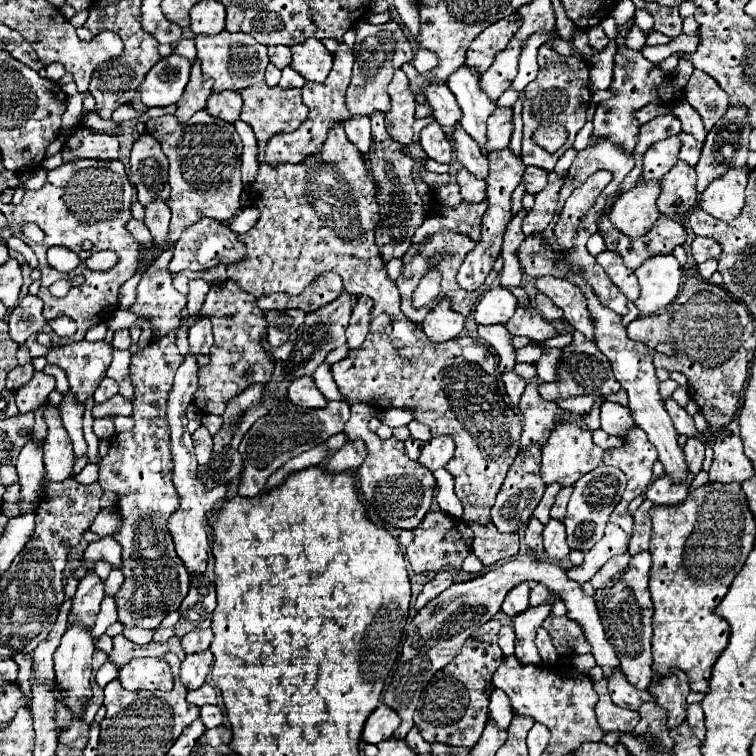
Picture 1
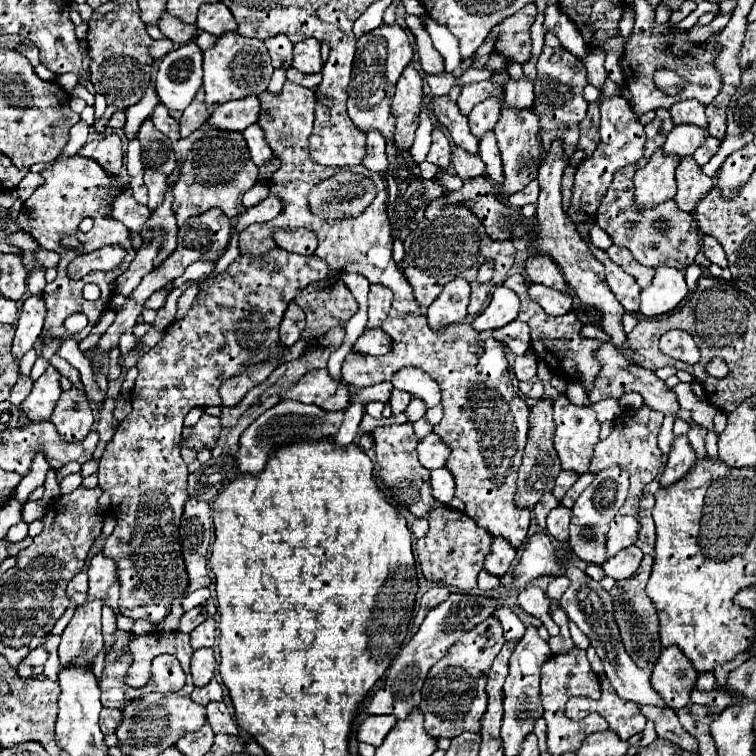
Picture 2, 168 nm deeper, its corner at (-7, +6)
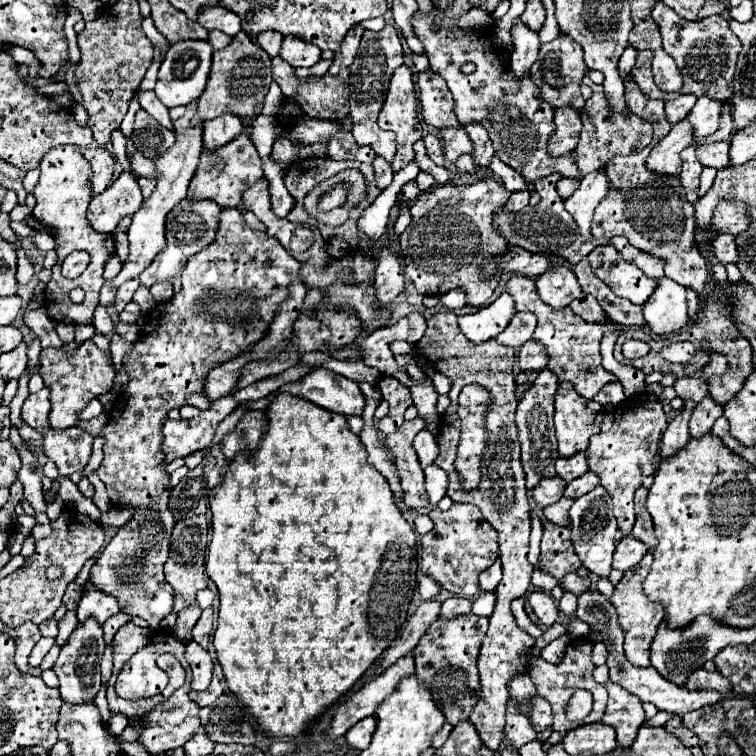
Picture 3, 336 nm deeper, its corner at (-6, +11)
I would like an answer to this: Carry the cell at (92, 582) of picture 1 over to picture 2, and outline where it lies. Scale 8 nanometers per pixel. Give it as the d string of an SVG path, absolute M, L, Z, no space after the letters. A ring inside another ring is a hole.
M101 600L85 602L75 610L73 620L67 624L61 644L59 644L59 662L79 662L79 666L91 666L97 654L103 650L101 634Z

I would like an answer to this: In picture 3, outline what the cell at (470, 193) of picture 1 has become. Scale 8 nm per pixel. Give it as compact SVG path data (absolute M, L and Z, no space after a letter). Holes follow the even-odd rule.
M444 129L440 139L444 139L444 157L450 163L456 163L462 155L474 155L474 145L464 129Z

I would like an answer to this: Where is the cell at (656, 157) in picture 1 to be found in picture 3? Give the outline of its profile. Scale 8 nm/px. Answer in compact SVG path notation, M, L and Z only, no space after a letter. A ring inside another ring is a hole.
M700 97L696 101L694 109L686 117L694 129L694 141L702 141L704 137L710 137L718 129L720 107L722 101L714 101L710 97Z

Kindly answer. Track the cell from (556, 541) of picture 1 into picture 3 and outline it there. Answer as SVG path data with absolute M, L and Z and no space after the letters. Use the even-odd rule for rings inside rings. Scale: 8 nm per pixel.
M562 497L558 503L544 507L544 517L546 517L550 523L568 527L568 525L570 525L570 517L568 517L568 509L570 509L570 505L572 505L572 499Z

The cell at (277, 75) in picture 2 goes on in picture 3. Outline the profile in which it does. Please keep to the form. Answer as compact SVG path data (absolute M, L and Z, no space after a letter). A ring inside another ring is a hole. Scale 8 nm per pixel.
M272 83L268 93L266 93L266 101L264 101L264 109L262 109L262 115L276 115L278 109L280 109L280 103L284 99L284 93L280 89L278 83Z

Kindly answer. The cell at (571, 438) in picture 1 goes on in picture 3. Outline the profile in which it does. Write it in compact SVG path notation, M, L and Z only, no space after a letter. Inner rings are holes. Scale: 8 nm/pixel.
M560 383L556 391L554 427L560 457L572 457L586 451L594 433L600 433L600 423L606 415L604 407L592 399L584 399L570 383Z

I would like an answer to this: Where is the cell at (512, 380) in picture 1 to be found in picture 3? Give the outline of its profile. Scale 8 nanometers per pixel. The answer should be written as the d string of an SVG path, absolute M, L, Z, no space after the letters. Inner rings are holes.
M534 339L526 341L520 347L518 365L520 365L522 371L540 371L540 369L546 369L546 365L548 365L546 349L542 349L542 345L538 345L538 341L534 341Z

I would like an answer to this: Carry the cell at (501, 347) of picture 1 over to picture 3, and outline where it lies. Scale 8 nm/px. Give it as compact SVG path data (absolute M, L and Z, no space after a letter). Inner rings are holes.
M516 313L508 327L496 337L502 345L518 349L522 343L532 339L532 333L536 329L536 317L532 313Z

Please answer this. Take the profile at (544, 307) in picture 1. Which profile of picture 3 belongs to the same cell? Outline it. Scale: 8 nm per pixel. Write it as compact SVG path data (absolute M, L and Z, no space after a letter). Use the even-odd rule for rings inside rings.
M552 267L536 279L536 287L540 299L554 309L568 307L582 293L576 275L568 267Z

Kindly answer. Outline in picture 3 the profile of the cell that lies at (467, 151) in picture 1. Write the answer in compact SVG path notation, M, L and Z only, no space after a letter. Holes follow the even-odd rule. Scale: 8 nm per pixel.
M424 71L418 75L418 87L420 87L420 105L422 105L422 117L428 125L436 129L448 129L448 127L462 127L456 113L454 113L454 99L452 93L434 71Z

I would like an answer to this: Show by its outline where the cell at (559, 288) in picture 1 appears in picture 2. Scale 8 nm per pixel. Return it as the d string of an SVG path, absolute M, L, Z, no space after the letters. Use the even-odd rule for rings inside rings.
M537 254L525 260L525 274L527 280L533 284L543 284L543 286L551 286L557 288L561 292L567 292L567 282L563 280L563 274L559 270L559 266L555 264L555 260L551 256L545 254Z

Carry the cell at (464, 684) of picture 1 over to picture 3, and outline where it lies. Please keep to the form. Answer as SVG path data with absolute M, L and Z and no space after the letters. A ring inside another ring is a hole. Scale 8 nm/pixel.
M466 615L466 617L454 617L454 621L436 619L434 625L430 625L430 629L422 635L420 643L414 649L416 677L420 683L428 687L436 707L442 711L442 715L450 725L468 721L478 701L480 677L478 677L476 661L482 641L486 637L486 629L488 629L488 617Z

